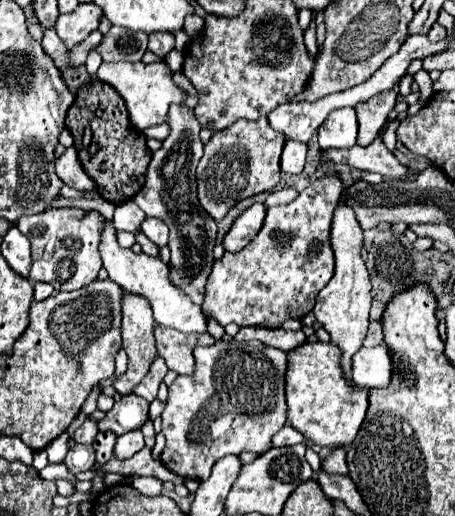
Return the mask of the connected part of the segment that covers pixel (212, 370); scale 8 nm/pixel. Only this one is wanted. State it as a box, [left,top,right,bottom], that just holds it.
[161,342,287,480]

